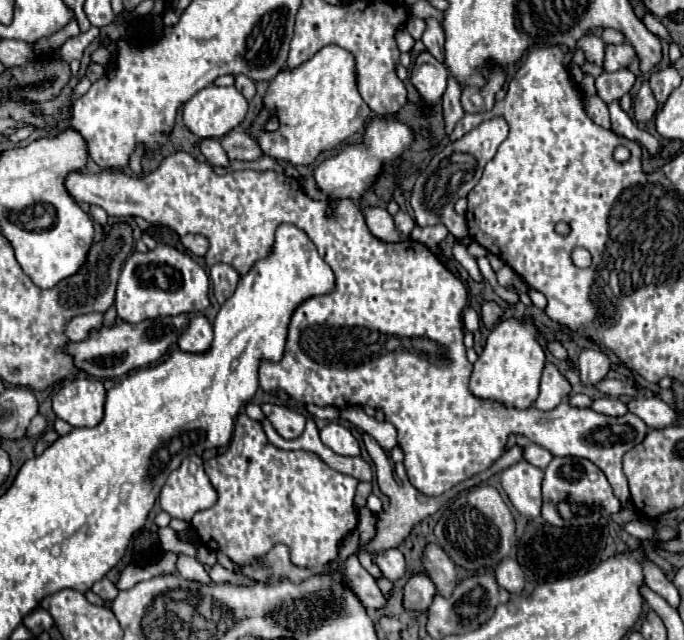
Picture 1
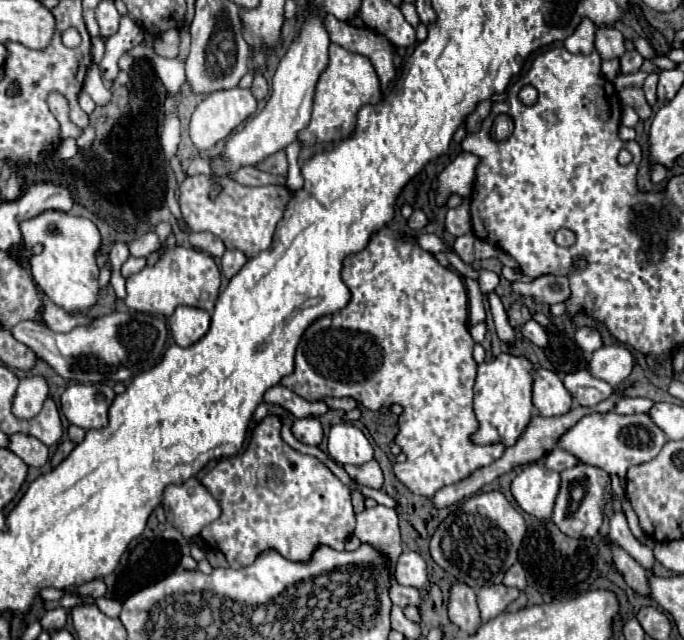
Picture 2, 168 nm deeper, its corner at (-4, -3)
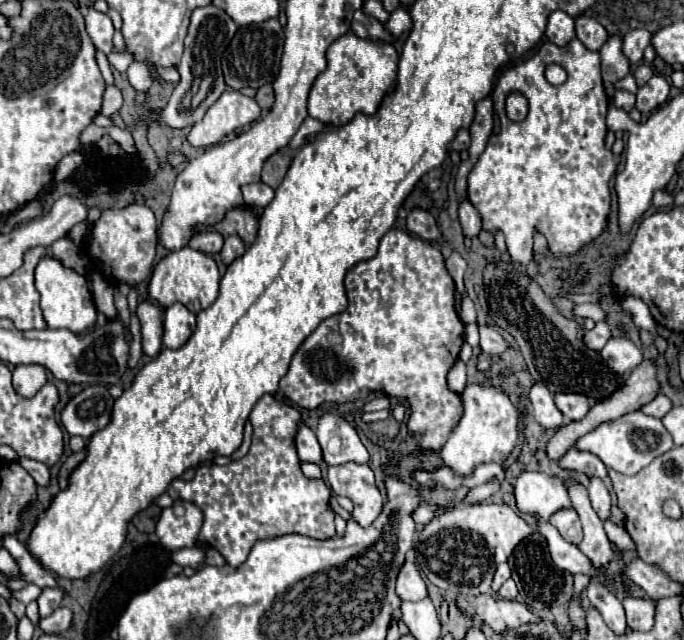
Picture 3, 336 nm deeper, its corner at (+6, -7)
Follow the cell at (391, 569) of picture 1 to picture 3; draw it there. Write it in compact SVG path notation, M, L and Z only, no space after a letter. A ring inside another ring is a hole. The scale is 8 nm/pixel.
M406 561L396 579L396 593L402 601L420 601L426 597L426 585L412 561Z

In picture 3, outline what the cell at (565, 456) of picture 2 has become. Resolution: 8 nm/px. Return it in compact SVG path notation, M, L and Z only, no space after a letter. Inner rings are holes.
M568 449L568 453L564 453L564 457L558 459L558 465L562 469L568 469L568 471L578 471L578 473L584 473L588 477L600 477L604 479L608 475L608 469L604 467L604 463L592 455L592 453L586 453L586 451L578 451L578 449Z

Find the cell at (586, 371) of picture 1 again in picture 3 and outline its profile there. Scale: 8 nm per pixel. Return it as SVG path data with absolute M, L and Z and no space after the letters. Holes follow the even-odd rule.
M628 337L610 339L608 345L604 345L604 349L600 351L600 357L606 363L606 367L618 377L630 373L642 363L642 351Z

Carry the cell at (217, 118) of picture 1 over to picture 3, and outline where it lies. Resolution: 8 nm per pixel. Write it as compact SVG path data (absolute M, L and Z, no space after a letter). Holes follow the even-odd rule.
M226 89L220 99L204 113L202 121L190 127L186 139L192 147L216 145L234 129L256 121L258 115L260 107L254 99L234 89Z

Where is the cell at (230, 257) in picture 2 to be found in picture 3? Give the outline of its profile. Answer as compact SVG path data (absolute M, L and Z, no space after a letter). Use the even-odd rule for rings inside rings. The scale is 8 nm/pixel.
M228 237L228 239L224 241L224 249L220 251L220 259L222 259L224 265L230 265L230 263L232 263L234 259L238 259L244 251L246 251L246 247L244 247L244 243L242 243L240 237Z

